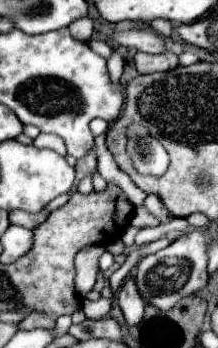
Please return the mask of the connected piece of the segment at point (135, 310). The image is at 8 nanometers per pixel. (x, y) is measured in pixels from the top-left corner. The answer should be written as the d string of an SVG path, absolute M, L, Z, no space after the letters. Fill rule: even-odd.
M126 277L120 291L118 291L118 305L124 311L124 319L126 323L132 327L138 321L142 321L142 313L144 313L144 299L138 293L136 287L136 279L134 277Z

